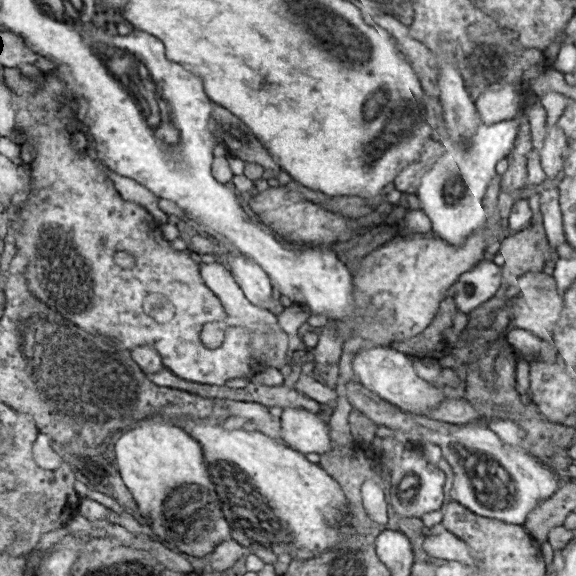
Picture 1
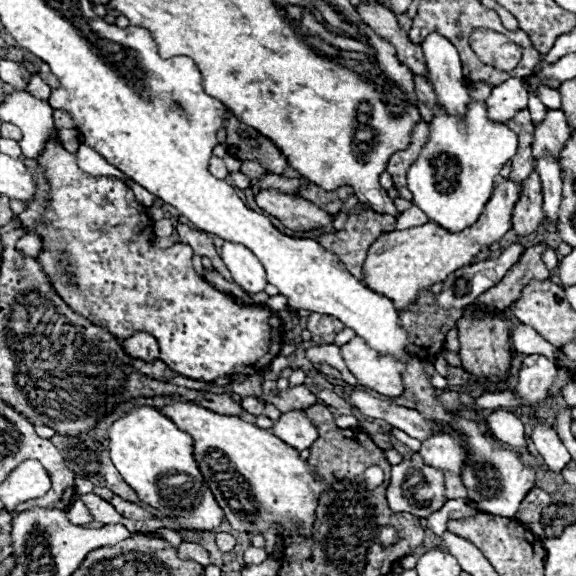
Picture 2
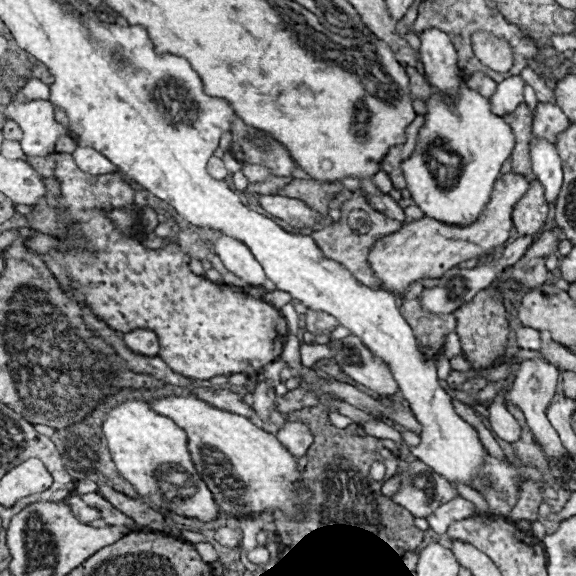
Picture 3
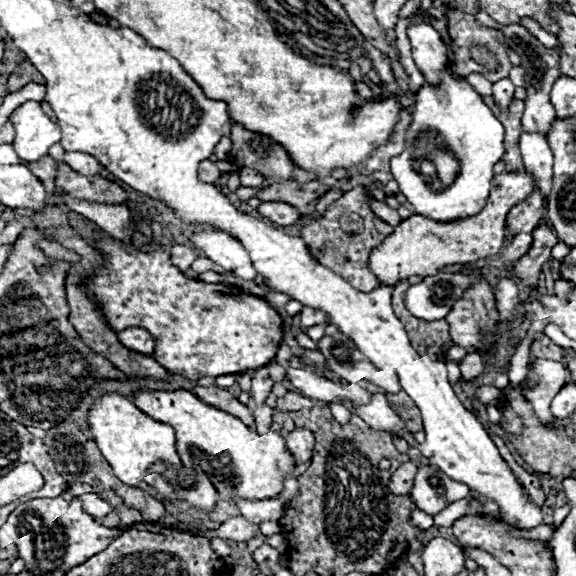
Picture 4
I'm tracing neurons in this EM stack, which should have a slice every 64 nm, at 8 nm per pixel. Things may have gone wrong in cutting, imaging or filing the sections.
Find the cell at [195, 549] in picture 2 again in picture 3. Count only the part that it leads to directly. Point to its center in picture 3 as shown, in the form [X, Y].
[207, 553]

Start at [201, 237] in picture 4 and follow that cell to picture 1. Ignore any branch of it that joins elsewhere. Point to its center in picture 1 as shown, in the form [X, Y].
[257, 286]

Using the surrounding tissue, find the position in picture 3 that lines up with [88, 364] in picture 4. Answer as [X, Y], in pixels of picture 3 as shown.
[95, 361]

